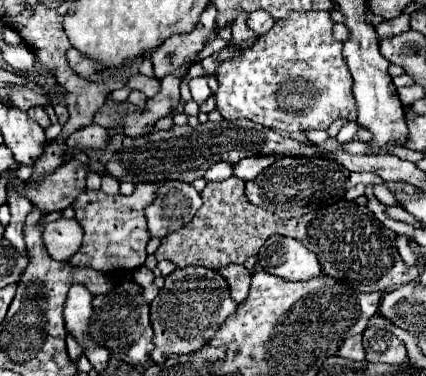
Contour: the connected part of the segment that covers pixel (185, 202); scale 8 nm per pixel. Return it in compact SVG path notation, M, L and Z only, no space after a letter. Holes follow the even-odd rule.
M166 182L160 186L158 198L146 208L148 232L152 236L168 236L188 224L194 212L200 208L202 198L192 184ZM164 198L164 200L162 200Z

